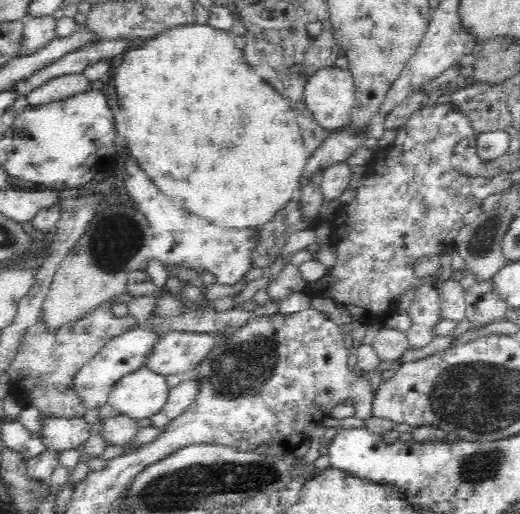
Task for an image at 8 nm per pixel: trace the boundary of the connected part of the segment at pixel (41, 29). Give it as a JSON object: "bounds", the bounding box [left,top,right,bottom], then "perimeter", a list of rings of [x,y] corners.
{"bounds":[17,16,56,57],"perimeter":[[[29,16],[23,20],[24,40],[21,42],[21,50],[17,52],[17,57],[29,55],[33,51],[45,46],[46,42],[56,38],[56,20],[53,16],[42,16],[41,18],[31,18]]]}

